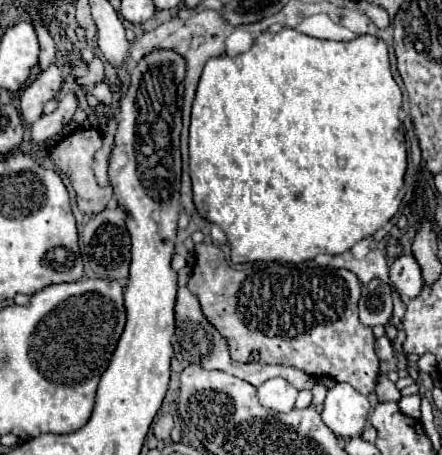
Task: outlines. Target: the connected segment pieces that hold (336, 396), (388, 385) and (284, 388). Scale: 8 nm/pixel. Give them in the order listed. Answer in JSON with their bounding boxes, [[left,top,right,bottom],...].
[[321,383,369,439],[375,377,401,403],[257,377,297,413]]

